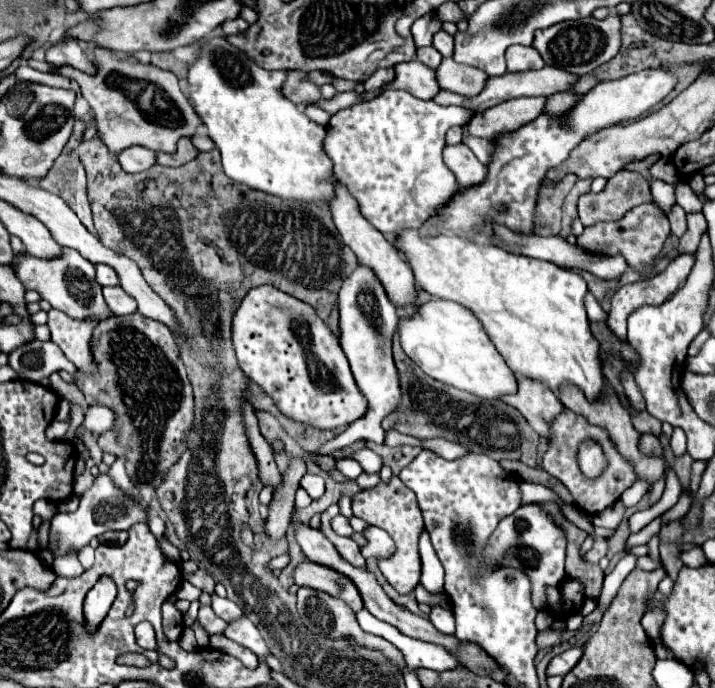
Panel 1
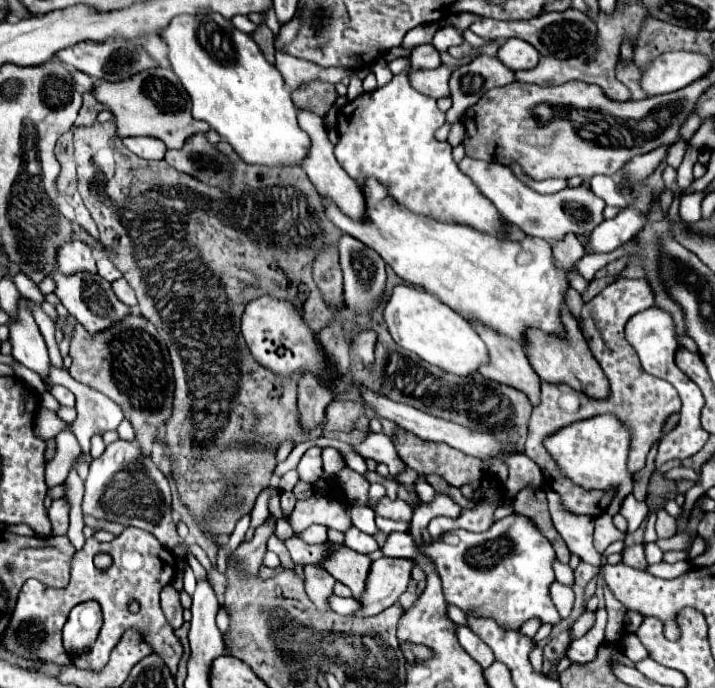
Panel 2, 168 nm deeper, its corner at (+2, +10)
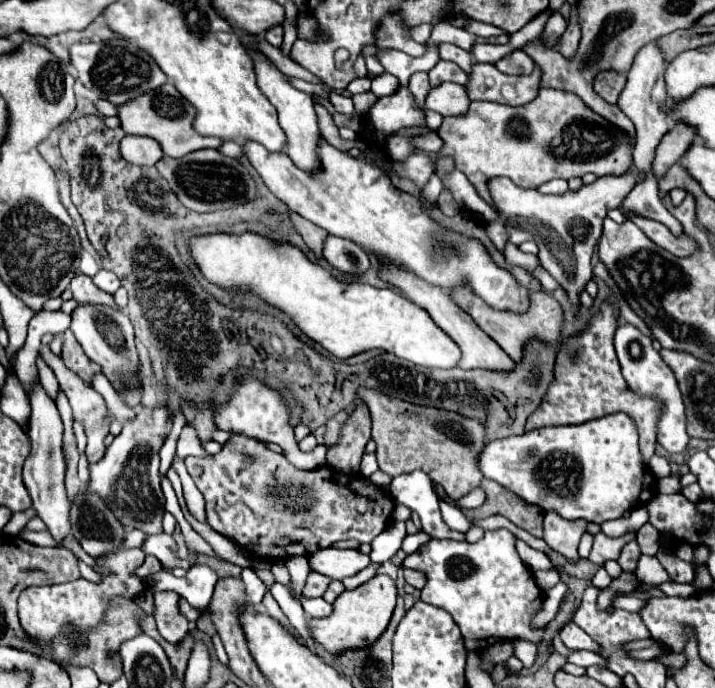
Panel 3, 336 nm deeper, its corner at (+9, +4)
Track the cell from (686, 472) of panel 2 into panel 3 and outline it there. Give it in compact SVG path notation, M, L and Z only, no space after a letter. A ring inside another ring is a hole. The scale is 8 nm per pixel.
M654 454L654 456L650 459L648 467L656 478L669 476L671 473L669 462L657 454Z

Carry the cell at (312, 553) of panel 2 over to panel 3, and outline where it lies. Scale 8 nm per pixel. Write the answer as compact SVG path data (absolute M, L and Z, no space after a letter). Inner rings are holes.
M322 548L322 552L314 552L314 556L310 556L310 568L332 580L354 576L368 564L370 564L370 556L362 554L360 550Z

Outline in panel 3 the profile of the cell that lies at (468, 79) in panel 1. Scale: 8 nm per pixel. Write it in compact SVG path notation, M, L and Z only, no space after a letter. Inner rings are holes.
M472 64L472 72L466 82L466 94L470 100L492 100L510 106L522 106L536 98L538 82L538 68L534 68L530 76L508 76L502 74L494 64Z

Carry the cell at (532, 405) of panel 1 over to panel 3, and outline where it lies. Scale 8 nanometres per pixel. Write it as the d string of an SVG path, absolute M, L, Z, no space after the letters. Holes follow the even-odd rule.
M382 264L382 272L380 276L398 286L402 290L402 296L410 298L414 304L422 306L424 310L428 310L428 314L432 316L432 320L460 346L462 350L462 360L458 362L458 366L462 370L494 370L494 372L512 372L516 368L514 360L494 342L490 340L490 336L486 336L486 332L482 332L482 328L478 328L474 324L474 320L470 320L470 316L466 316L466 312L462 312L462 308L458 308L458 304L454 304L454 298L450 296L450 292L446 292L444 288L432 286L424 280L420 280L418 276L414 276L412 272L402 272L402 268L398 266L384 266Z

